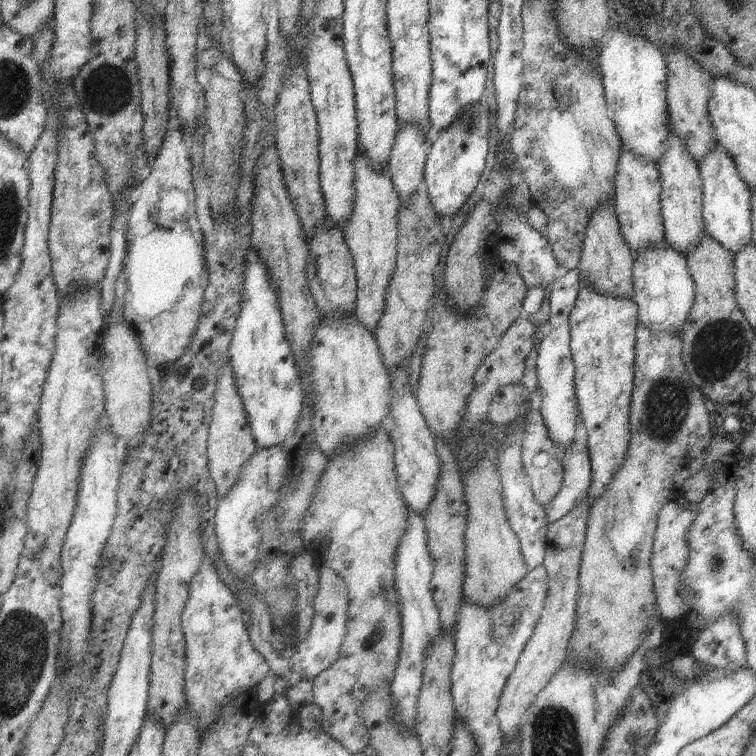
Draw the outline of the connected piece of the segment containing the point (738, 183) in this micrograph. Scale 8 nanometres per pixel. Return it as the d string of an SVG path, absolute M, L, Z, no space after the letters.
M715 146L700 161L698 175L701 179L702 219L704 232L715 239L727 252L734 255L751 243L750 195L748 186L741 180L733 159Z

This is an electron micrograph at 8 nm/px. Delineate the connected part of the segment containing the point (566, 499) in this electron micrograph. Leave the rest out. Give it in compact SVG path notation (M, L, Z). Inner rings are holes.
M575 440L569 450L562 455L565 466L564 485L562 491L546 508L548 522L554 523L566 517L574 507L586 496L590 483L590 462L588 453L579 452L575 448Z

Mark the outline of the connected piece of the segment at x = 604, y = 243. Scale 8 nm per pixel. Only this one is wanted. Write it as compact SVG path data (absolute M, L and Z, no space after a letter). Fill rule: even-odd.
M613 202L602 203L594 212L585 230L583 248L577 268L578 277L600 295L632 301L633 254L620 232Z

